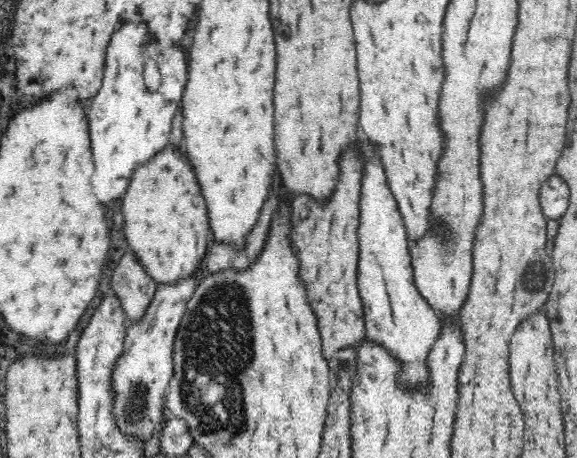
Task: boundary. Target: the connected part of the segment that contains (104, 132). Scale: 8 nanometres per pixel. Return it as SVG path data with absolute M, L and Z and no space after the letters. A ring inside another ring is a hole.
M125 24L117 30L107 46L105 76L99 94L91 100L87 120L89 120L90 144L95 163L91 187L103 207L121 199L127 193L133 171L141 164L147 164L155 154L159 154L168 144L171 122L175 110L182 102L188 81L187 58L181 46L173 46L155 52L151 44L143 44L145 24ZM147 56L156 59L161 85L150 92L143 77L143 63Z

